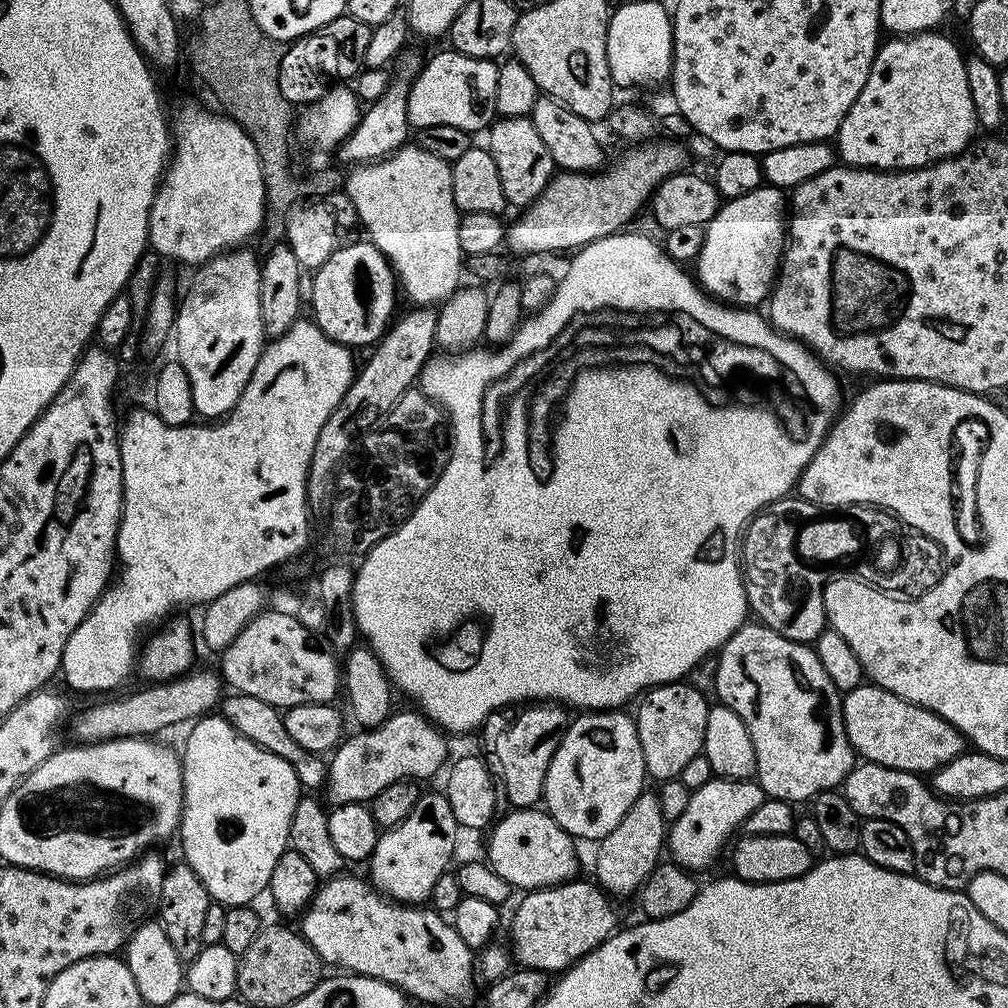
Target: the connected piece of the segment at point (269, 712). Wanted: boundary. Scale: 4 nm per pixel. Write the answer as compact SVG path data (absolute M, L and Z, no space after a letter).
M233 691L231 694L225 695L218 705L219 715L224 717L226 722L230 722L230 726L234 726L236 732L243 734L247 740L252 740L260 748L265 748L270 754L278 754L278 758L282 758L286 762L290 762L290 766L294 770L294 774L300 779L301 785L308 790L318 790L325 787L325 780L328 776L328 767L323 755L306 750L302 746L298 746L298 742L294 742L294 738L290 738L290 730L286 730L286 722L284 721L284 712L274 707L270 702L262 702L262 698L254 698L250 694L242 694Z

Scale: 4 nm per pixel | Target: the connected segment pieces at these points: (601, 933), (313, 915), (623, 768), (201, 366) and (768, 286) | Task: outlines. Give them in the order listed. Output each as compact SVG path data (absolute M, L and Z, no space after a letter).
M573 878L553 888L528 890L521 895L524 897L512 916L510 943L510 951L519 967L549 974L563 973L617 931L613 897L591 879L580 879Z
M347 874L325 879L311 904L299 917L300 935L306 937L310 946L314 946L325 965L337 964L340 967L337 969L392 984L413 1001L425 1000L428 1004L470 1003L474 985L474 952L466 946L466 942L462 942L462 938L458 938L455 926L431 907L399 903L385 896L367 879L364 880Z
M609 710L606 712L585 711L571 721L564 729L564 737L560 739L558 750L554 750L554 758L550 758L550 770L546 770L544 783L543 807L566 830L581 841L592 840L599 842L634 806L634 798L638 798L645 791L646 773L642 758L642 742L638 742L638 730L635 719L627 716L624 710Z
M248 250L226 252L199 265L195 269L196 277L193 278L188 293L185 296L183 293L178 304L174 325L174 356L190 378L190 390L194 390L196 412L204 415L201 416L204 418L223 418L232 411L242 390L246 390L246 382L250 382L266 343L260 301L260 264L258 256L244 251Z
M761 186L742 198L721 203L719 212L704 230L702 250L694 261L695 279L709 296L733 306L752 308L769 299L780 270L786 243L786 196L781 189Z

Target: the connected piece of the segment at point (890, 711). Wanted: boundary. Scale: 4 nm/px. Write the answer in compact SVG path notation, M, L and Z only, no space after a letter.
M871 682L843 693L844 725L857 757L870 764L890 766L917 774L931 774L965 751L962 733L938 714L909 700L898 698Z

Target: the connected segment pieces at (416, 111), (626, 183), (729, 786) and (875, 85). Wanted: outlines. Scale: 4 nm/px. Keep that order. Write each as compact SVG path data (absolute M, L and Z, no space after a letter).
M447 50L448 52L440 52L432 61L425 63L423 67L415 73L416 81L411 81L408 90L408 122L413 129L419 130L426 126L458 126L458 130L466 130L467 132L476 134L478 130L487 129L492 121L497 119L496 115L496 91L498 90L498 64L496 60L479 60L478 58L470 58L463 56L462 53L455 50Z
M653 138L647 142L637 143L635 146L629 147L632 148L629 152L624 152L612 165L609 163L607 167L603 170L597 170L594 172L566 172L561 171L559 174L552 177L552 180L546 186L546 190L542 190L542 194L535 200L534 203L529 204L527 208L523 209L519 213L520 216L517 218L513 224L509 223L506 228L506 248L509 253L517 252L520 256L532 256L535 252L568 252L571 253L573 250L579 250L586 247L590 242L595 240L601 240L607 236L613 236L615 232L621 231L625 226L631 225L628 224L636 216L636 211L640 207L645 207L646 201L651 197L652 193L656 191L656 188L659 184L667 178L667 176L673 176L675 172L685 171L686 165L684 164L688 160L688 156L684 153L684 148L680 144L675 144L672 140L660 140L661 138Z
M714 778L706 782L706 786L693 791L690 802L686 806L682 818L671 821L666 832L666 848L671 859L680 867L689 870L704 868L716 860L716 855L724 848L728 839L733 839L732 831L739 829L758 806L765 800L764 791L761 790L755 779L726 780Z
M933 30L907 36L893 35L876 49L870 78L866 78L862 94L854 98L854 106L850 106L846 118L842 118L834 137L835 151L847 167L877 170L921 168L956 156L973 143L978 125L974 101L970 98L970 85L966 82L966 56L960 53L959 46L950 37L942 33Z

